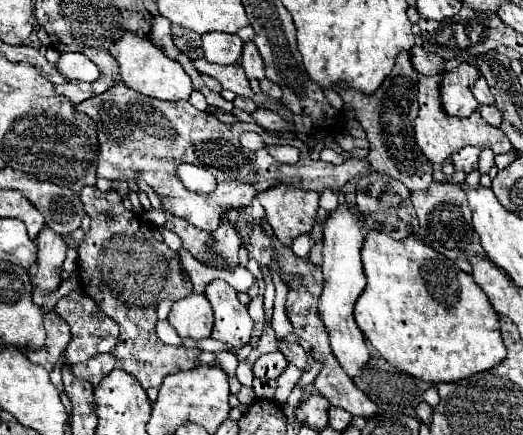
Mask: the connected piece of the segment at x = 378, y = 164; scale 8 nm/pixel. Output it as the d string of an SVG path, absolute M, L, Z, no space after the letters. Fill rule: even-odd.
M400 51L396 65L386 81L376 89L376 93L366 95L356 89L340 89L344 105L352 107L356 119L362 123L366 137L370 141L370 155L366 157L374 171L384 173L396 181L402 181L410 191L428 189L434 183L432 163L420 153L414 141L414 119L418 113L418 73L410 61L410 51Z

